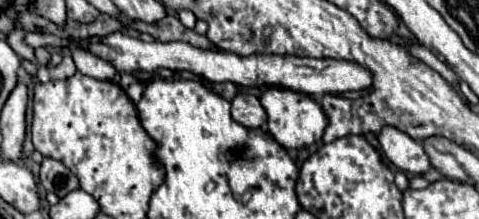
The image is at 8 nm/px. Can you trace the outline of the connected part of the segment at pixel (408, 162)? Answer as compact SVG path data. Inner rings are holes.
M382 126L382 130L376 134L386 158L398 166L406 174L424 174L430 170L430 160L422 148L420 142L408 138L402 130L396 130L394 126Z

